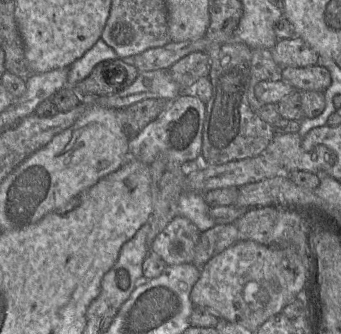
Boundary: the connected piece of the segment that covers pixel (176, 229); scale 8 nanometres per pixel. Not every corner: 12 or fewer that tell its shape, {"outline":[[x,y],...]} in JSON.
{"outline":[[177,215],[153,240],[167,265],[192,263],[201,231]]}

